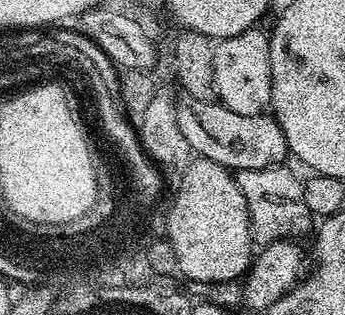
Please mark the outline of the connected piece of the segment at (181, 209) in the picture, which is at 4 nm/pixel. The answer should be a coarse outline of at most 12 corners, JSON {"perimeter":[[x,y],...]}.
{"perimeter":[[195,157],[164,224],[178,270],[241,279],[252,261],[238,179]]}

